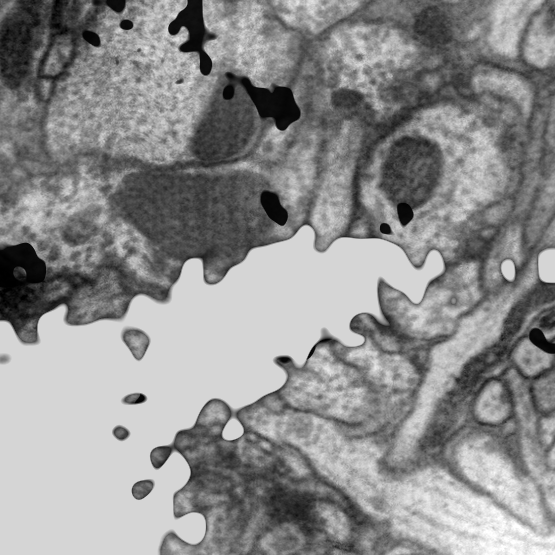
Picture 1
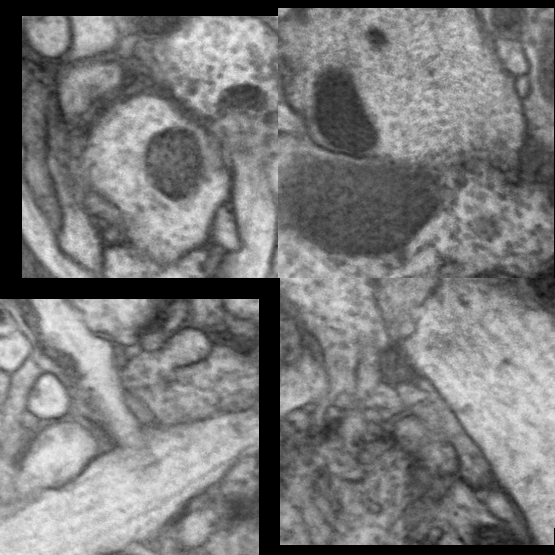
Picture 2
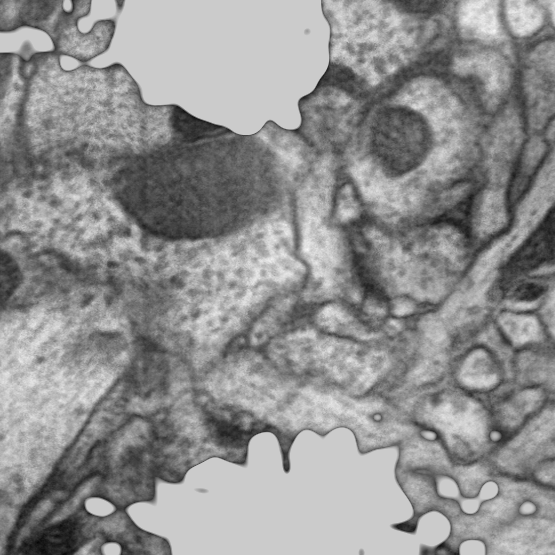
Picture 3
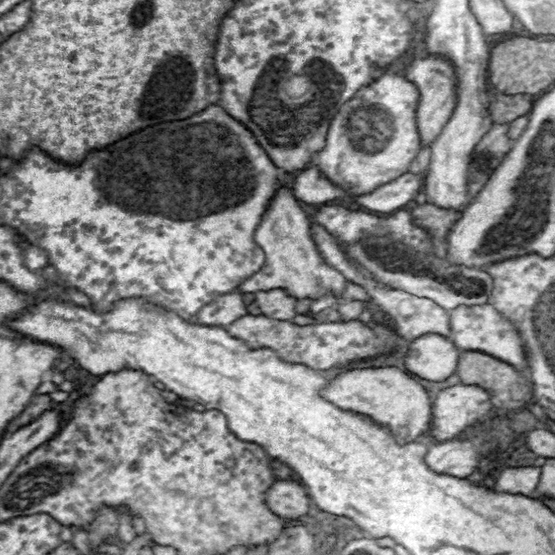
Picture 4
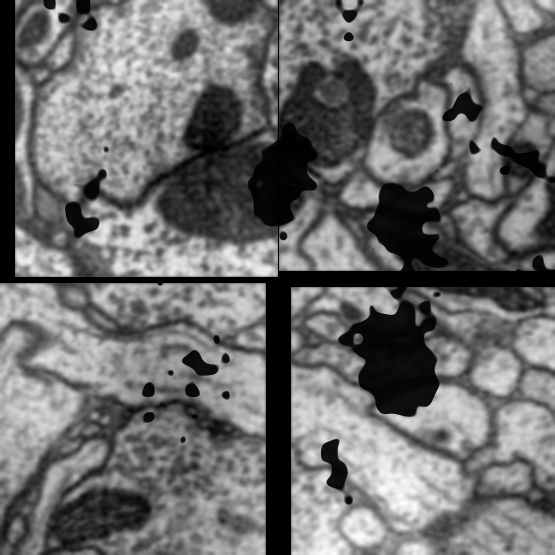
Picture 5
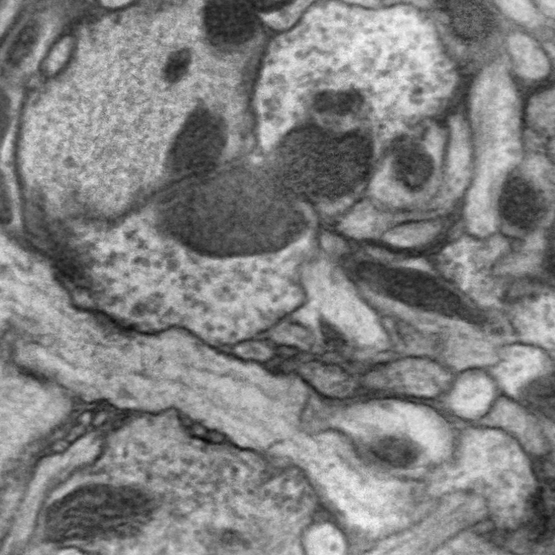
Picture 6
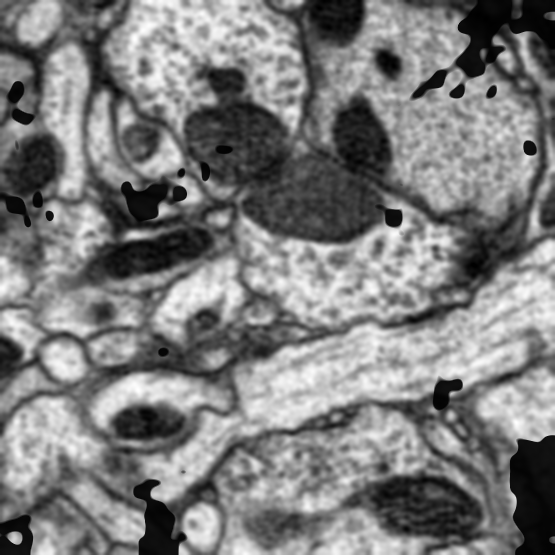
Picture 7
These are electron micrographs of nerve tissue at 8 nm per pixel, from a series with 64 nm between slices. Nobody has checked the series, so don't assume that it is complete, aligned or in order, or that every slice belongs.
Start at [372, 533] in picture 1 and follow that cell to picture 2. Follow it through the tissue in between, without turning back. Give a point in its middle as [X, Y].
[170, 549]

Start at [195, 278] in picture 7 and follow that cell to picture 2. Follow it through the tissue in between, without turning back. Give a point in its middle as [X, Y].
[252, 208]

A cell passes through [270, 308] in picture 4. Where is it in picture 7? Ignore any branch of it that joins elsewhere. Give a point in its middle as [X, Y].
[261, 314]

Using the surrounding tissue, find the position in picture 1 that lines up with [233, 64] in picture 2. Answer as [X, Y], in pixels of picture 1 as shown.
[359, 70]

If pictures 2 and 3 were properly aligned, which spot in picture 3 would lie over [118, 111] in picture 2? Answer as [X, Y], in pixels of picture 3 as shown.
[453, 90]

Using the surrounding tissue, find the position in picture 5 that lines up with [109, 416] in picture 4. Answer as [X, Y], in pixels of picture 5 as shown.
[150, 447]

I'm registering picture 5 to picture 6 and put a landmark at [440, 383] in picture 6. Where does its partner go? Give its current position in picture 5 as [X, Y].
[468, 361]

